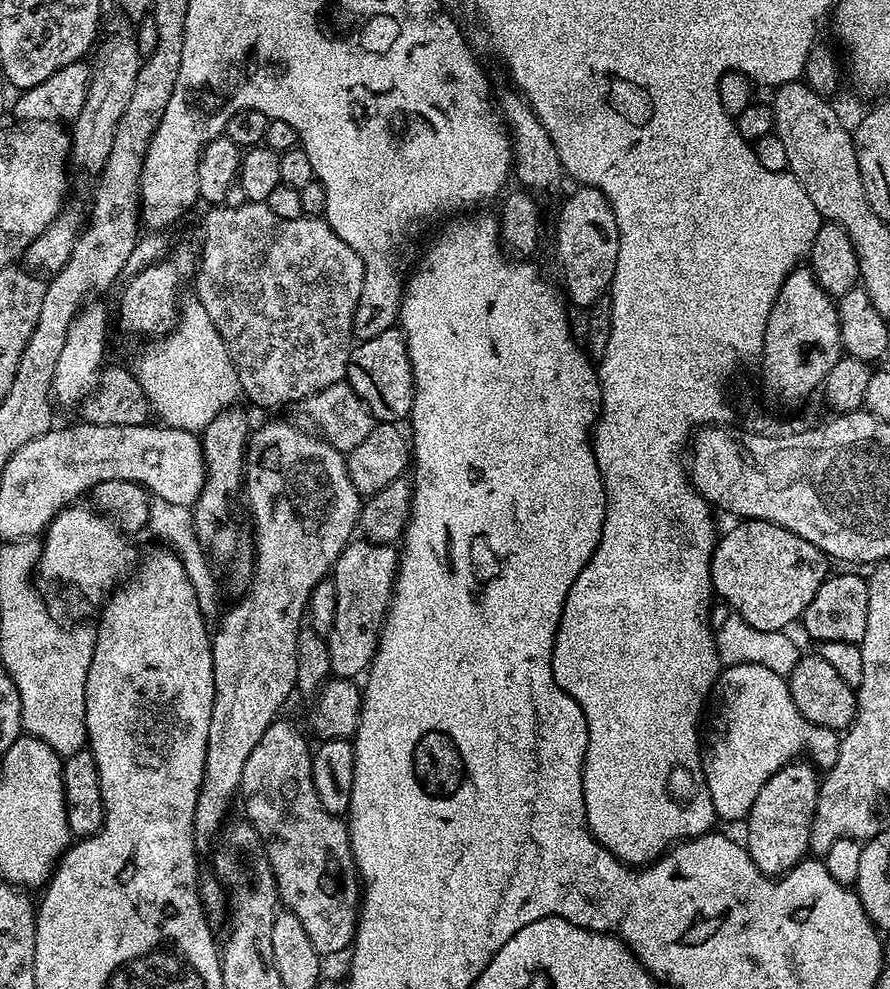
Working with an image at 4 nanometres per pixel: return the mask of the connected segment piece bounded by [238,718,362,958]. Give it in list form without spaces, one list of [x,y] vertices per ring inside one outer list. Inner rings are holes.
[[[277,718],[258,738],[258,746],[250,750],[246,766],[238,789],[239,799],[244,799],[243,815],[255,826],[264,843],[270,866],[274,870],[276,889],[280,895],[280,904],[294,913],[298,922],[306,930],[314,950],[321,957],[328,958],[331,952],[340,952],[349,947],[356,939],[356,922],[360,919],[362,903],[362,885],[352,857],[352,847],[348,837],[348,825],[339,816],[326,810],[318,798],[312,777],[313,749],[308,748],[308,740],[288,720]]]

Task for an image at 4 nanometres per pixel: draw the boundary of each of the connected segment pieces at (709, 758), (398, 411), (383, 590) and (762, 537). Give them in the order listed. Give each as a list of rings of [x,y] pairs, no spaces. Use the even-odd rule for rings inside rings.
[[[766,666],[725,667],[716,678],[715,696],[716,713],[712,716],[712,733],[706,736],[702,763],[704,781],[721,821],[743,821],[754,806],[754,798],[758,798],[758,790],[778,769],[807,758],[813,765],[824,762],[826,770],[826,762],[838,758],[840,736],[806,719],[794,706],[787,679]]]
[[[399,327],[382,330],[374,338],[361,340],[353,347],[348,359],[347,382],[358,398],[366,402],[373,417],[380,422],[407,421],[412,414],[414,402],[414,378],[408,357],[408,343]]]
[[[356,538],[344,547],[342,554],[336,560],[334,579],[338,606],[334,610],[334,626],[326,637],[333,677],[360,678],[367,673],[368,665],[372,662],[372,655],[376,653],[376,645],[380,642],[380,628],[384,625],[384,618],[388,614],[388,604],[392,601],[392,588],[396,584],[398,552],[393,548],[395,547],[391,543],[374,544],[367,538]]]
[[[741,519],[728,533],[721,535],[716,541],[716,549],[712,551],[712,586],[717,597],[720,596],[729,604],[731,611],[740,615],[742,618],[749,623],[750,626],[756,628],[757,630],[764,631],[785,631],[791,629],[791,624],[801,619],[803,617],[806,606],[810,606],[810,602],[814,598],[814,594],[818,590],[818,586],[822,586],[822,582],[827,580],[830,575],[830,569],[828,569],[828,564],[830,565],[829,557],[825,556],[822,550],[818,550],[818,546],[814,546],[810,542],[806,542],[806,538],[802,538],[797,532],[791,532],[786,530],[782,526],[777,524],[772,524],[768,520],[745,520]]]

